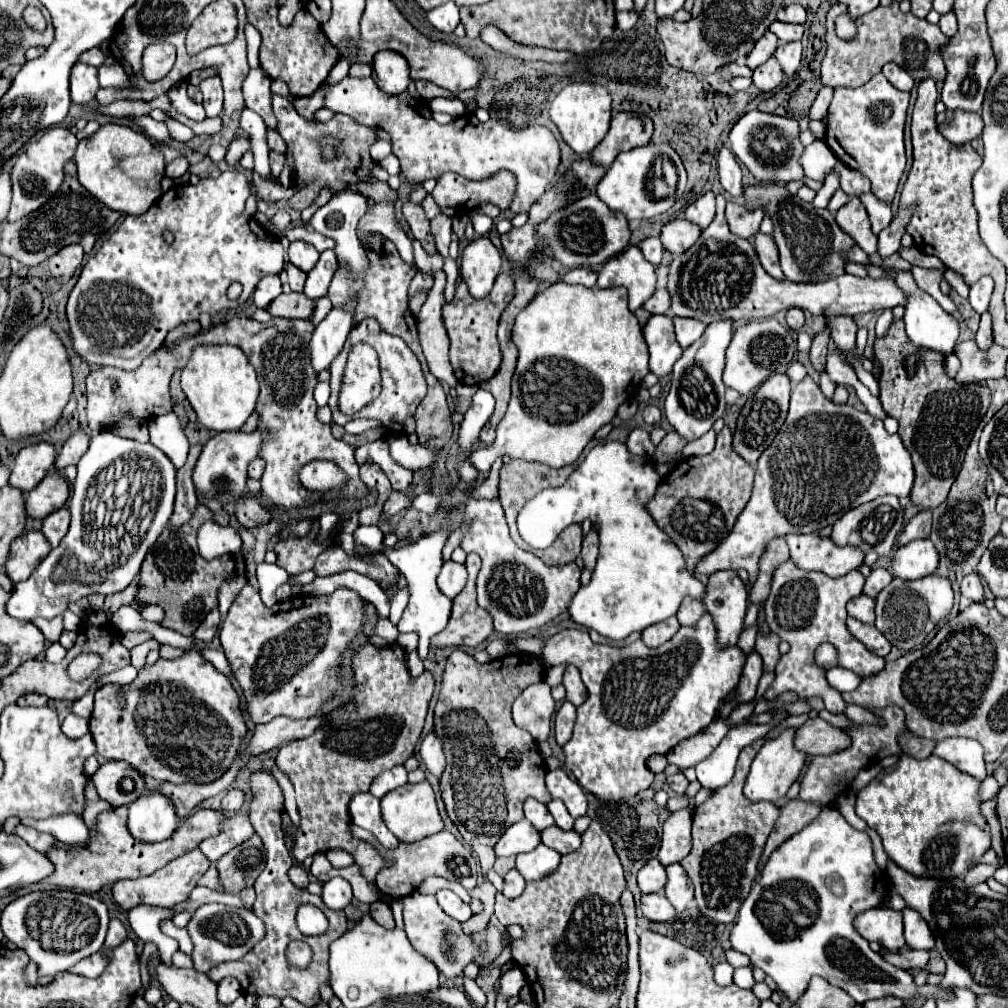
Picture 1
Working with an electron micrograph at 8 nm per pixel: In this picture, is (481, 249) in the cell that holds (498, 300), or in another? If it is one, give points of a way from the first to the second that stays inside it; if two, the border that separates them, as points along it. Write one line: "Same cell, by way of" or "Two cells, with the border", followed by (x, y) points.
Two cells, with the border (460, 280), (466, 282), (470, 294), (474, 298), (486, 298), (486, 296), (490, 295), (496, 278), (505, 267)

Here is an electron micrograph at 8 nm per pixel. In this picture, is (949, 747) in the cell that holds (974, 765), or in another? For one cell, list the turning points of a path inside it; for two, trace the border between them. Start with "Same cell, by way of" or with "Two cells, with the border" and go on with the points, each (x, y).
Same cell, by way of (962, 754)

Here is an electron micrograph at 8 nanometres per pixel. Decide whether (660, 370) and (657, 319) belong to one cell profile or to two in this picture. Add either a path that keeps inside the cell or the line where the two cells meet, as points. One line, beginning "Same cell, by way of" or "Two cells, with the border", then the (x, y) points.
Same cell, by way of (658, 369)

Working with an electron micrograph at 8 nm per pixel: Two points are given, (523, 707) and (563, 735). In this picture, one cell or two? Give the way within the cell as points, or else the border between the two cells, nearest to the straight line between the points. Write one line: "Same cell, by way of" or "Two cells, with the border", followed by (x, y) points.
Two cells, with the border (552, 722), (553, 717), (555, 715), (555, 711), (557, 711), (558, 709), (558, 705)

